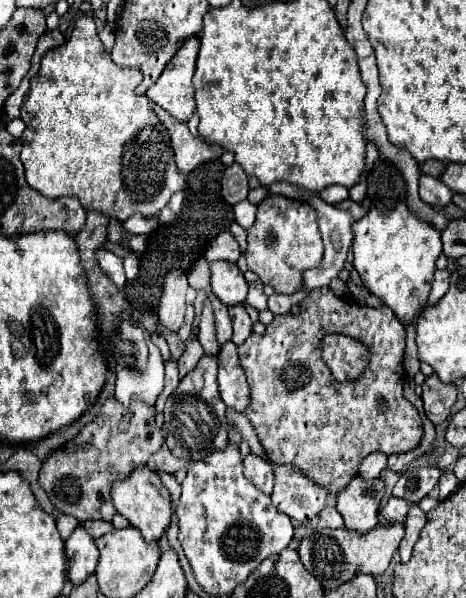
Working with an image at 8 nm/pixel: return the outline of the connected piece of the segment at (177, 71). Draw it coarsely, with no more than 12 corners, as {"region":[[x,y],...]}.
{"region":[[189,37],[145,93],[179,121],[195,111],[191,77],[199,37]]}

